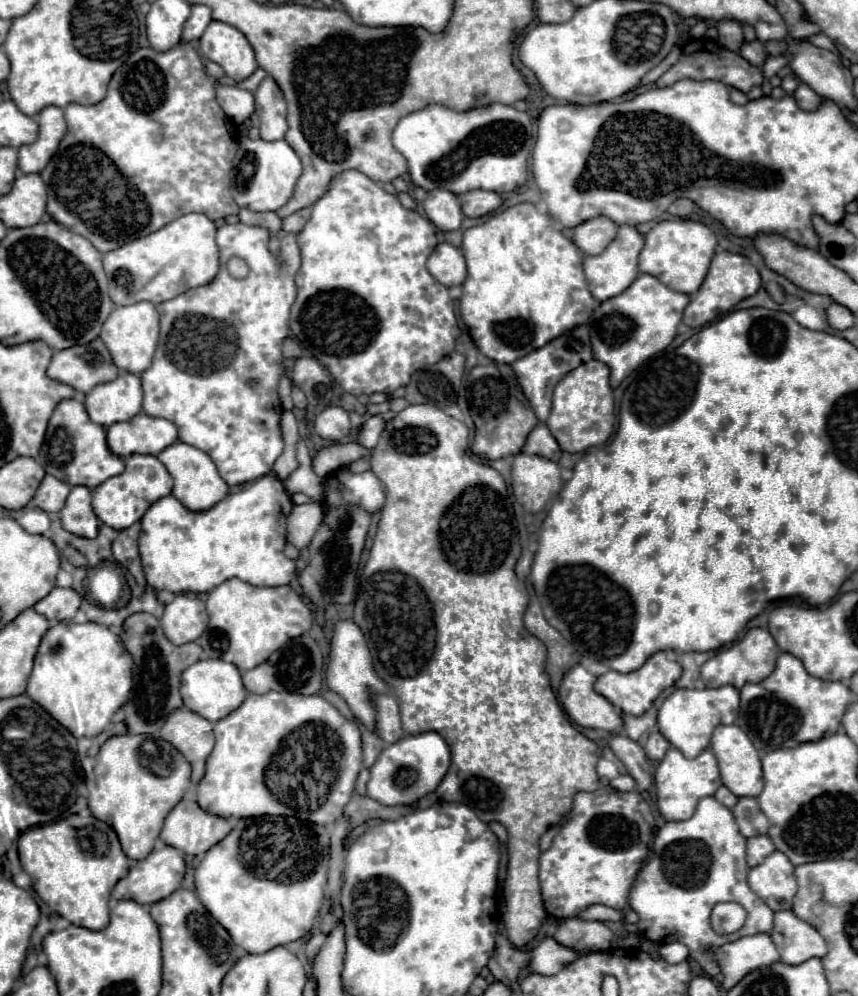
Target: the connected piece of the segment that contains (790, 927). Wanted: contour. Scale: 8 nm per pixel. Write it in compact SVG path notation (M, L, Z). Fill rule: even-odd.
M776 912L772 942L780 954L780 960L796 966L810 958L822 958L826 954L824 938L806 922L798 920L794 912Z

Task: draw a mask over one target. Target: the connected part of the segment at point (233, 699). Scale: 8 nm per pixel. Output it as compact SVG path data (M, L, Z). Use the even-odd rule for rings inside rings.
M218 658L218 660L200 660L190 668L186 668L181 674L180 694L184 700L184 708L194 710L196 714L200 714L210 722L218 722L226 714L236 710L244 702L248 692L242 684L238 668Z

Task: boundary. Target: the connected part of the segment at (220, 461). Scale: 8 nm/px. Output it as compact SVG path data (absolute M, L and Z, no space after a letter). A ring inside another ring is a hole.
M242 222L238 224L224 224L222 228L218 228L218 234L216 234L216 242L218 242L218 248L220 248L220 272L218 276L206 284L206 286L200 286L200 288L192 288L184 294L180 294L178 298L172 298L168 302L162 302L156 306L158 314L160 314L160 340L158 340L158 348L156 348L156 354L154 354L154 362L152 366L142 372L142 390L144 390L144 402L142 402L142 410L154 418L166 418L170 422L176 424L178 428L178 438L180 442L186 442L206 454L210 454L212 462L216 464L220 476L226 480L228 486L240 486L240 484L246 484L246 482L254 482L258 478L262 478L262 474L270 474L272 472L272 466L276 462L276 458L282 454L282 432L280 432L280 416L282 416L282 402L278 398L278 380L280 380L280 370L282 370L282 340L288 336L288 318L290 318L290 308L296 300L296 284L294 284L294 278L296 278L296 272L300 268L300 250L298 250L298 244L296 244L296 236L294 234L286 234L284 230L278 234L278 240L280 240L280 252L282 252L282 262L270 252L268 248L268 242L270 242L270 234L268 230L264 228L258 228L258 226L246 226ZM230 258L242 258L250 272L246 278L232 278L228 274L228 260Z

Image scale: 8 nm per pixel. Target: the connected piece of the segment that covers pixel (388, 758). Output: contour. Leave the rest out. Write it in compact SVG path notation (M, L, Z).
M424 732L416 736L404 736L404 740L386 746L376 764L370 768L368 796L384 806L414 804L426 794L434 792L450 766L448 744L436 732Z

